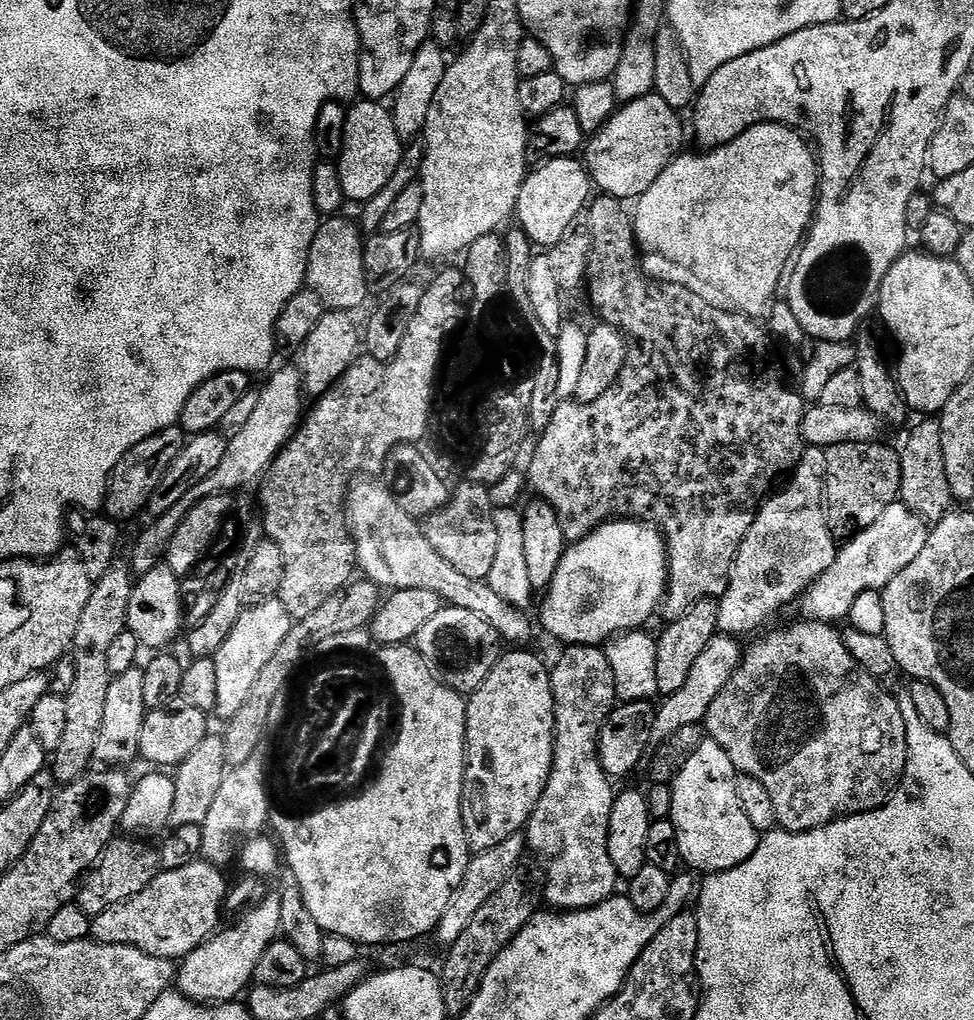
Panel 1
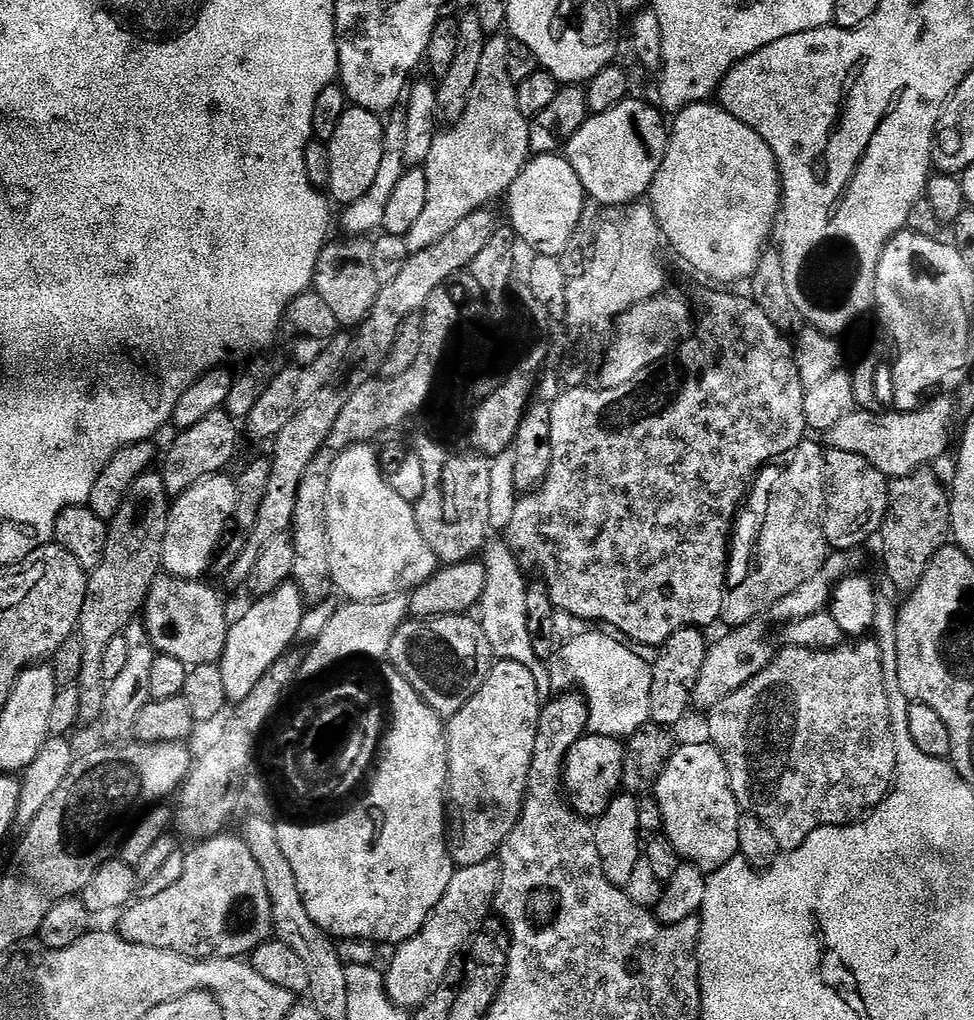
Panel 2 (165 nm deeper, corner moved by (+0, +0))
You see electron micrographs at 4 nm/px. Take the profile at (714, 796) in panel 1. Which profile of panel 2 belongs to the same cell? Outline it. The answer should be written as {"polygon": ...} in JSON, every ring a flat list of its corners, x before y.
{"polygon":[[695,742,679,745,654,785,656,801,662,806,663,831,681,853,688,852,701,865,719,866,740,852,740,800,728,771,724,753,715,743]]}

